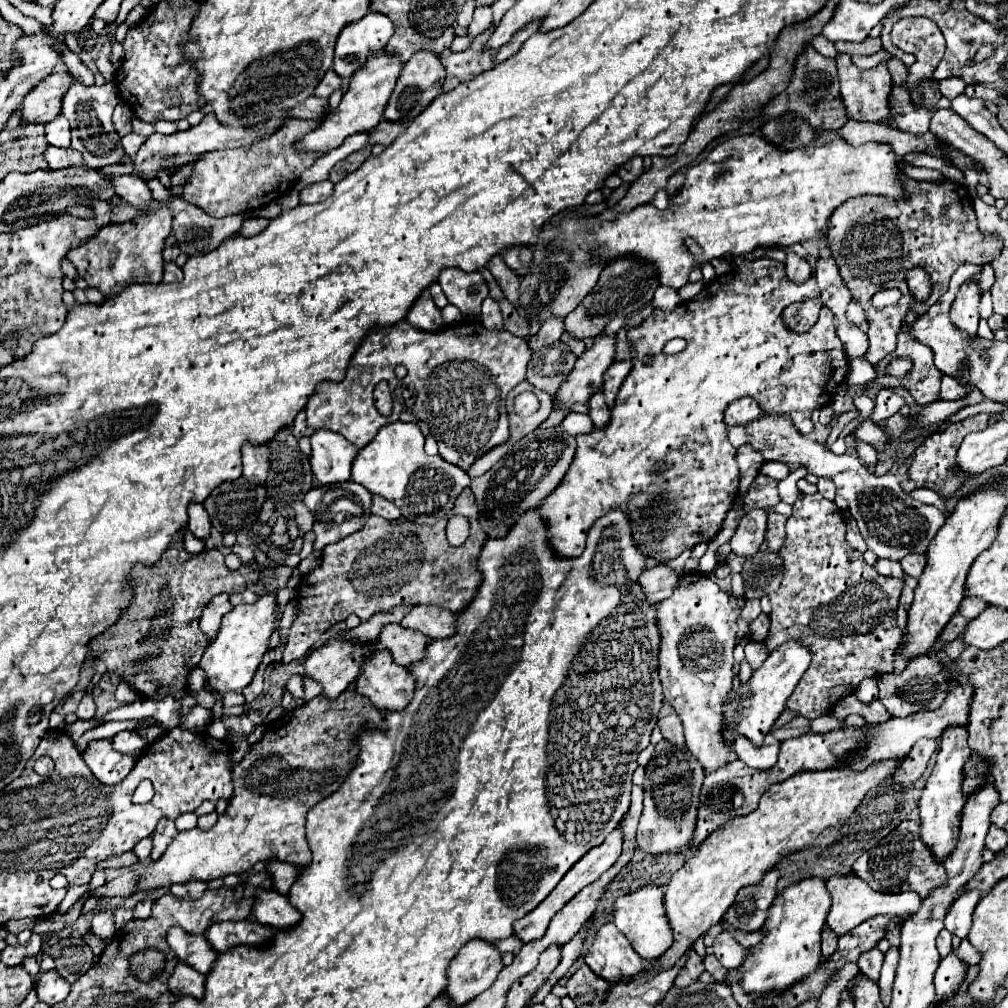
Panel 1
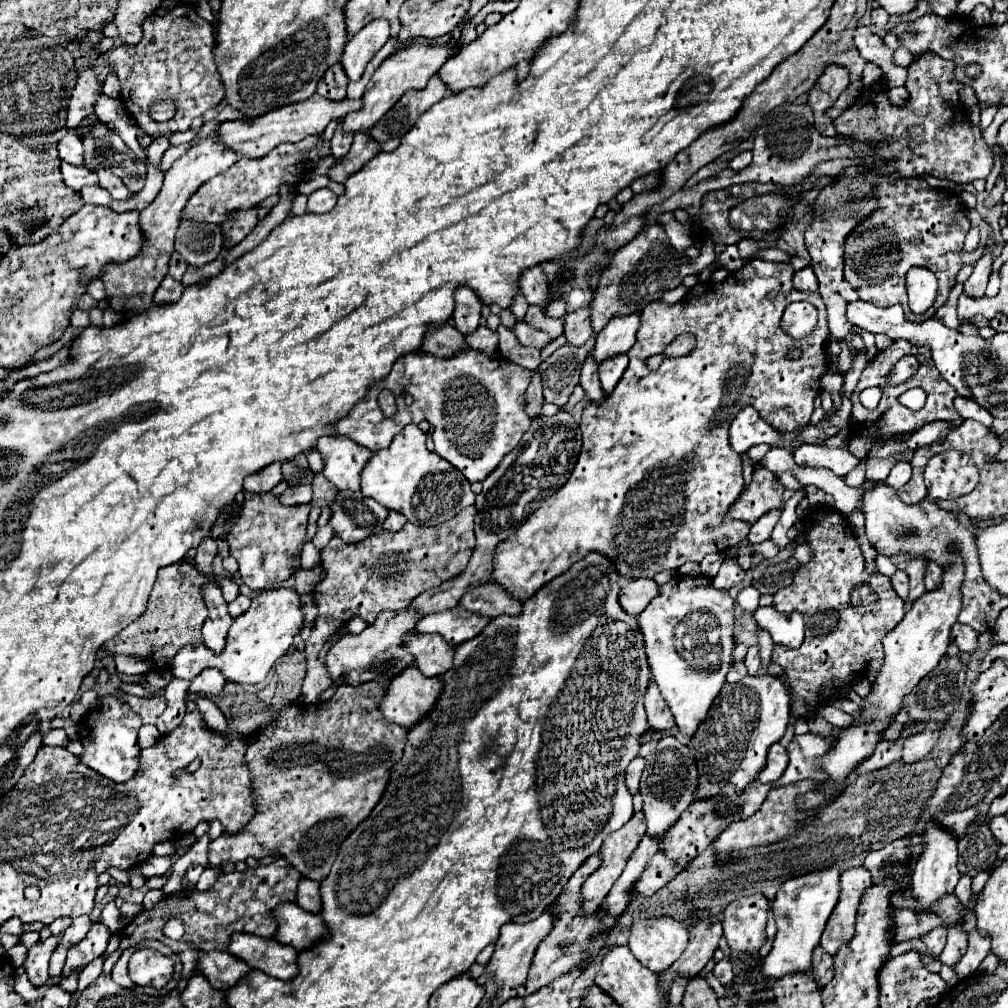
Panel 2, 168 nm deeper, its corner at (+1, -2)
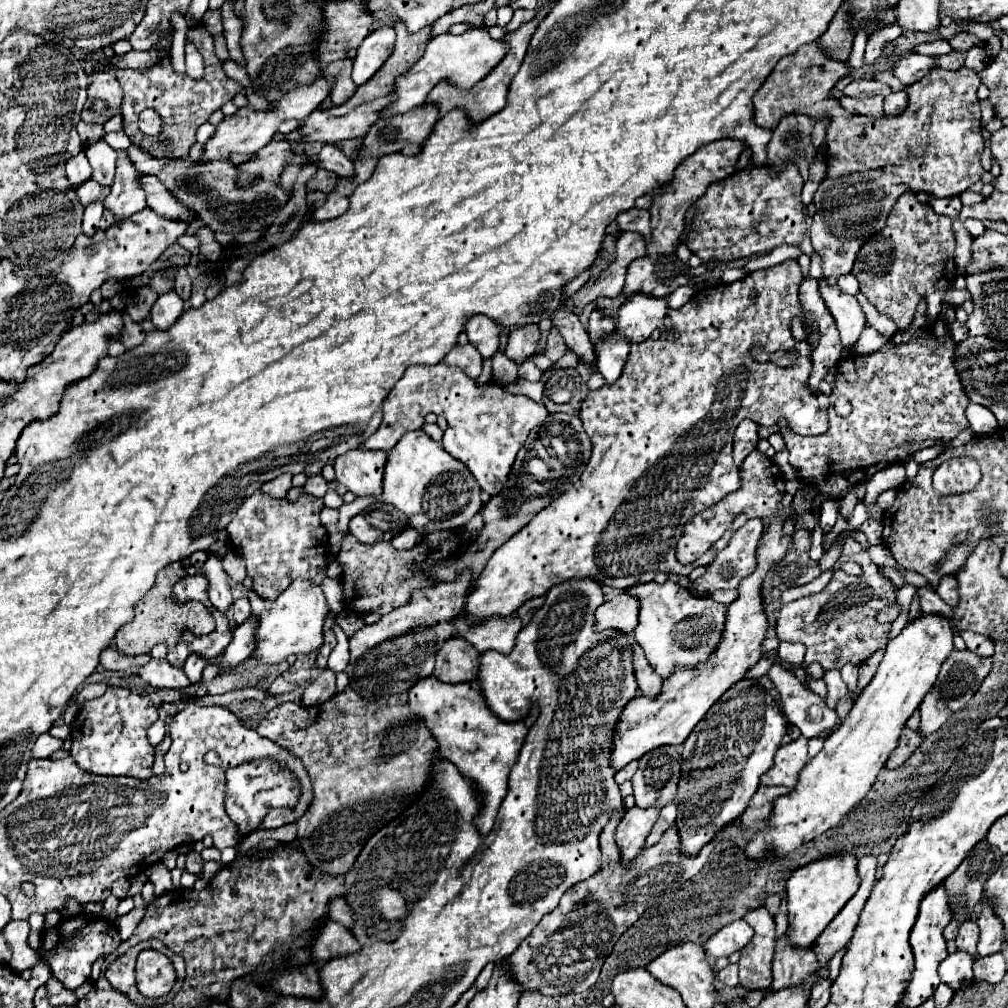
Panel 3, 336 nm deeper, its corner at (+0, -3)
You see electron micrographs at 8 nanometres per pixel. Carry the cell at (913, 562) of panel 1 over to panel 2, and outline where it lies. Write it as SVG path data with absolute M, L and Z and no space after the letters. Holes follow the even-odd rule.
M927 562L927 568L925 568L925 588L927 590L935 590L941 582L941 566L937 566L935 562Z

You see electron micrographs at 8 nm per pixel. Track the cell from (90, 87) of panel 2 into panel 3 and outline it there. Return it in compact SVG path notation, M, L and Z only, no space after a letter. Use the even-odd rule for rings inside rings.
M94 73L92 85L88 87L88 99L82 111L82 121L104 125L122 107L122 87L114 73Z

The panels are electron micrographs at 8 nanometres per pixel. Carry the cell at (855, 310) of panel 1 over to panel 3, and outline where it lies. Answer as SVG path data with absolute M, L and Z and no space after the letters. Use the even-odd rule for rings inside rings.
M852 273L848 275L842 275L842 279L838 279L838 287L844 291L844 293L850 293L850 295L856 295L859 293L859 282Z

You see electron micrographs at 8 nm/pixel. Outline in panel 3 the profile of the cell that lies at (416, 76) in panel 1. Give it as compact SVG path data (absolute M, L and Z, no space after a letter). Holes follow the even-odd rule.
M422 105L422 107L416 107L416 109L412 109L412 111L404 113L404 115L394 115L390 119L380 119L380 123L376 123L370 129L370 133L362 139L362 151L360 151L362 159L354 161L354 165L356 165L356 179L354 181L356 183L364 183L366 179L370 179L370 175L374 173L374 167L376 167L376 163L378 163L378 159L382 155L400 153L404 149L404 145L408 145L408 143L422 145L428 139L428 135L432 133L436 121L438 121L438 109L436 109L436 105ZM368 159L370 159L370 163L366 163ZM366 165L370 169L366 169Z

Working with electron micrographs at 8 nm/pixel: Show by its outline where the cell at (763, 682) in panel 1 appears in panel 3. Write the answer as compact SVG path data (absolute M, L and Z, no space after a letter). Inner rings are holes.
M744 679L736 683L730 691L726 691L714 707L702 717L702 723L694 727L690 733L690 739L682 745L682 775L676 795L678 805L678 817L676 817L676 829L680 833L680 851L686 857L698 855L698 851L714 839L714 835L724 829L726 825L740 819L746 805L750 803L752 795L758 789L762 773L766 773L772 767L774 755L780 747L782 737L786 735L786 719L782 711L778 709L776 701L768 691L754 679Z

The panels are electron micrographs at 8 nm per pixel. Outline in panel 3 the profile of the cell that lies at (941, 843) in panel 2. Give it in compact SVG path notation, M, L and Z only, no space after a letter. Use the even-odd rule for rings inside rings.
M940 885L922 899L916 925L910 933L910 945L914 949L916 967L914 967L914 973L912 973L912 981L908 983L908 991L906 991L906 995L900 1003L902 1007L920 1007L928 997L934 995L936 987L940 985L938 965L942 963L942 959L946 959L946 953L948 953L942 931L950 923L950 919L952 919L952 913L950 913L950 907L948 907L948 891L944 889L944 885Z

